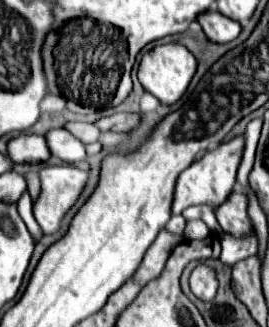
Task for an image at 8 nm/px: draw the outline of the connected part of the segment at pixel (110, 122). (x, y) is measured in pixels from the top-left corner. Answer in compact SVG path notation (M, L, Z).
M119 112L119 114L113 114L113 116L101 118L95 124L99 126L101 132L107 132L107 130L131 132L141 124L141 114L123 114L123 112Z

